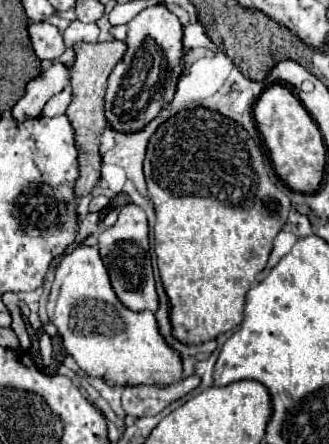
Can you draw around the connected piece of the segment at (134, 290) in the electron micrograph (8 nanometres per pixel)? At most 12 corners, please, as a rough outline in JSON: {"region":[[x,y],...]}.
{"region":[[136,204],[98,236],[120,302],[158,308],[146,212]]}

